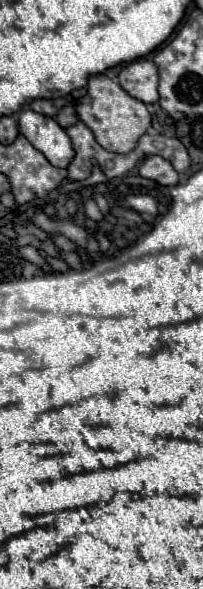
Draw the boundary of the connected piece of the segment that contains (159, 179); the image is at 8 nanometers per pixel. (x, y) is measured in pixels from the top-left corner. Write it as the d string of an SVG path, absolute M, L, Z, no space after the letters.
M158 155L144 159L144 163L140 165L140 175L156 181L160 185L178 185L176 169L172 167L170 161L166 161L164 157L158 157Z

